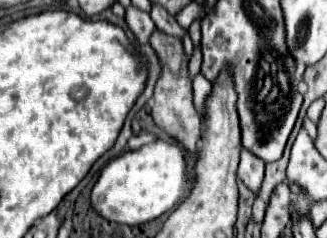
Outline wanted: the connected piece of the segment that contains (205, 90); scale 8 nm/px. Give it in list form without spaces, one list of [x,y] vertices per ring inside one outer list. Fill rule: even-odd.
[[[197,73],[193,79],[193,93],[195,93],[195,109],[199,111],[199,115],[203,115],[203,103],[211,93],[211,81],[207,81],[201,73]]]

